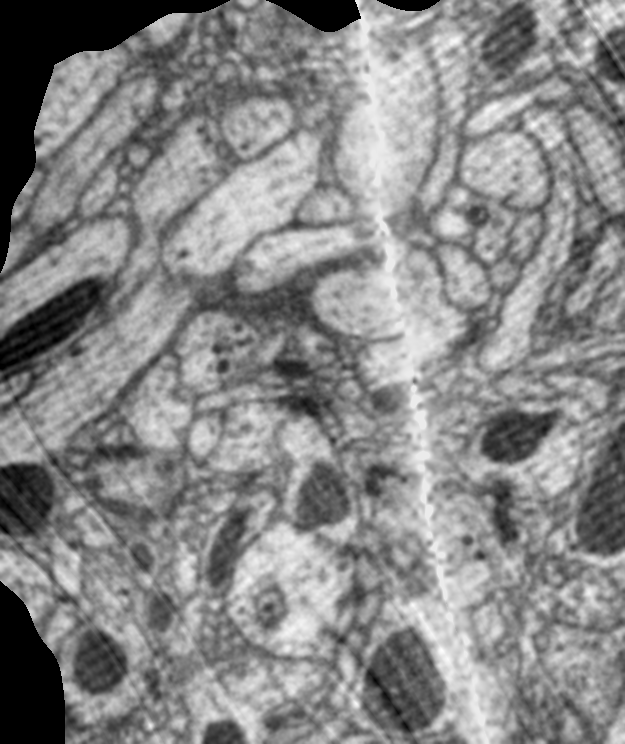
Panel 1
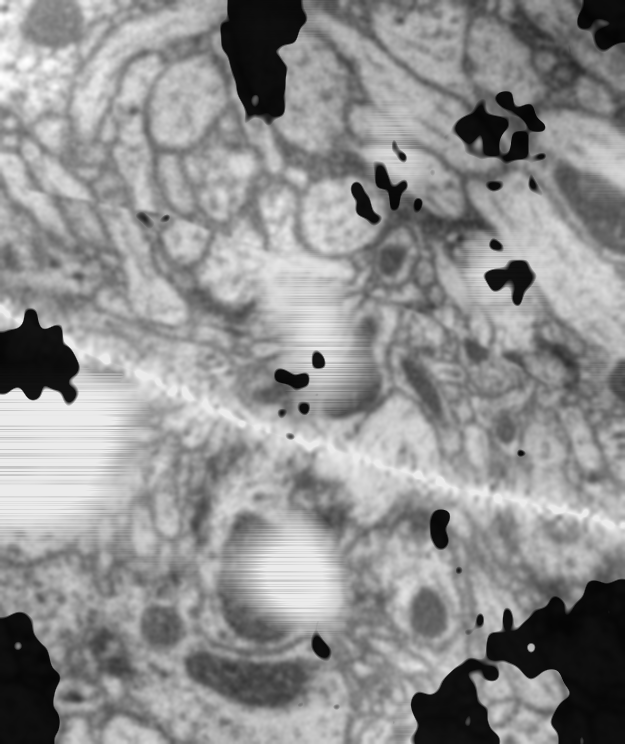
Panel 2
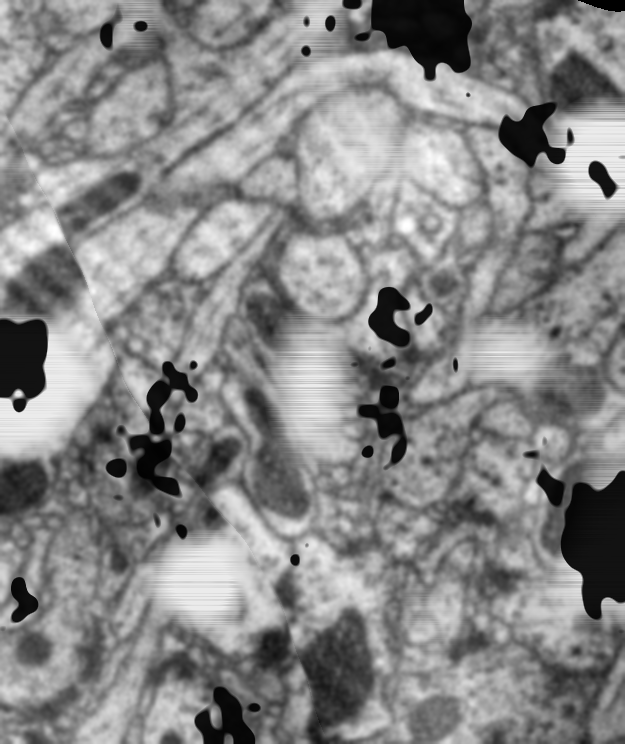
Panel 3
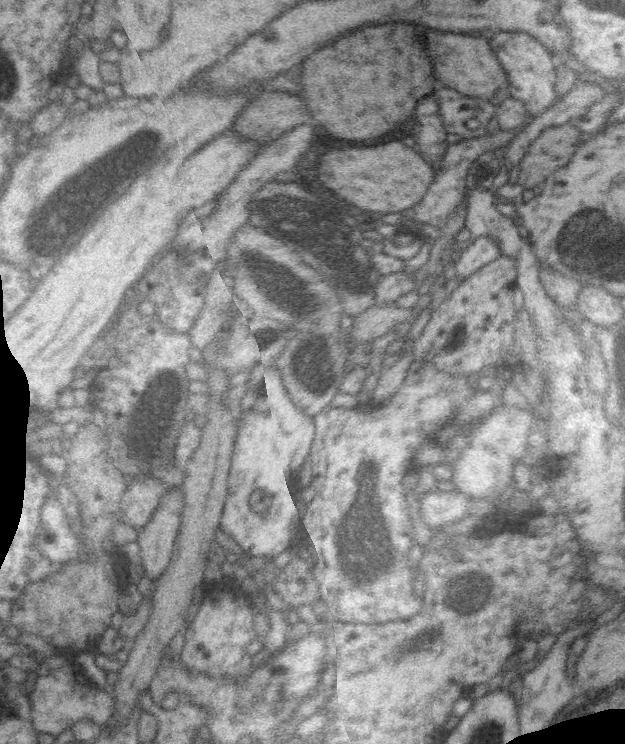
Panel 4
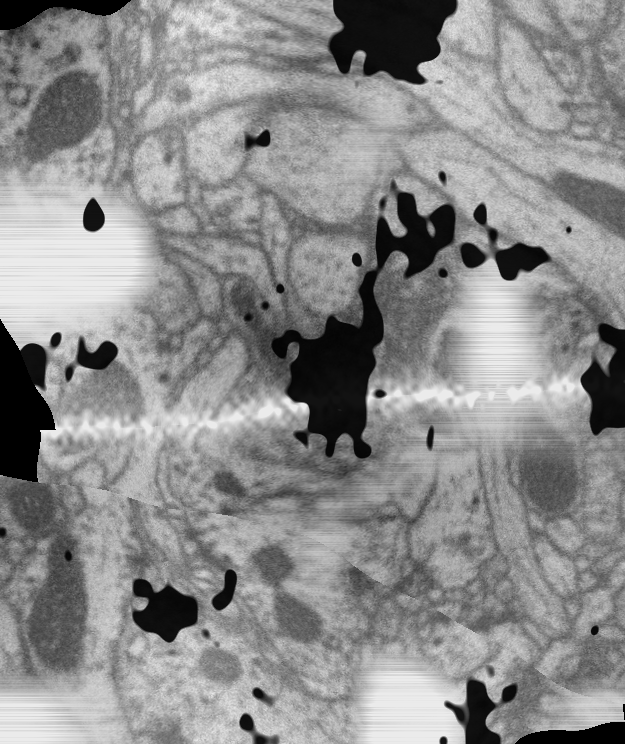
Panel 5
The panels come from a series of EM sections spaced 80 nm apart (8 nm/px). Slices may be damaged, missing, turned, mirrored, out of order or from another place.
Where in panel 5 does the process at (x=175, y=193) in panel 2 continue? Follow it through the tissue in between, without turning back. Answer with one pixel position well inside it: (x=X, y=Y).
(x=182, y=222)

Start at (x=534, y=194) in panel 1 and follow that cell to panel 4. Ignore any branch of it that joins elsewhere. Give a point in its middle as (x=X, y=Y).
(x=466, y=63)

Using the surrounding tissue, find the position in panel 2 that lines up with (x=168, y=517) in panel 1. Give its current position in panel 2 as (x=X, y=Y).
(x=479, y=386)

